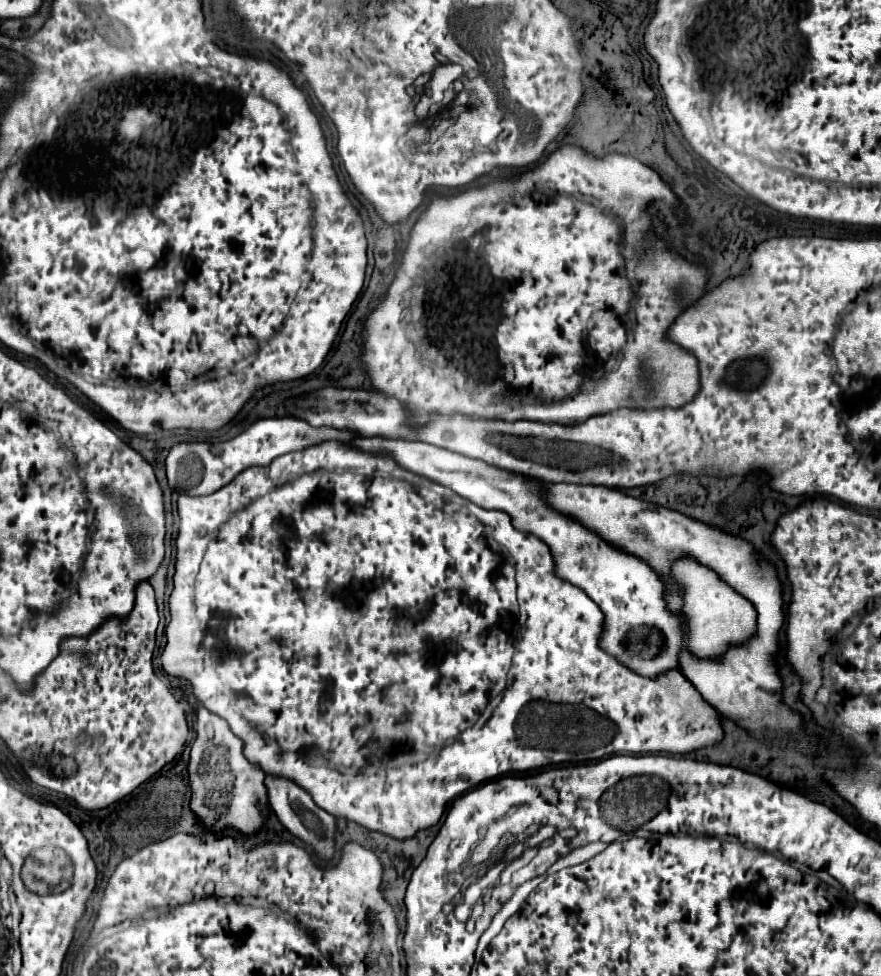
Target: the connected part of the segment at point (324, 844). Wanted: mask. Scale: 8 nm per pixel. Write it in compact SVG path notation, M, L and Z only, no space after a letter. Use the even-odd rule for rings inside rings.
M266 775L266 789L268 789L268 801L272 805L272 809L276 811L276 817L280 819L280 823L298 839L310 843L316 853L320 857L330 859L334 855L334 831L336 831L336 821L330 813L326 813L324 809L320 809L312 797L298 787L296 783L292 783L290 779L284 777L274 777L274 775Z

